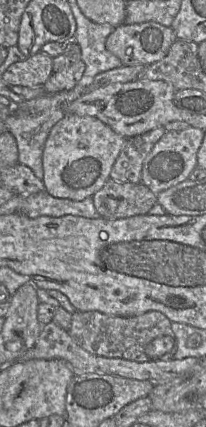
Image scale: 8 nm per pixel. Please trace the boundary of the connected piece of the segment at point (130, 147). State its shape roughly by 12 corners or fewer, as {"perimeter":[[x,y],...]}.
{"perimeter":[[165,132],[126,138],[110,179],[141,183],[144,160]]}

